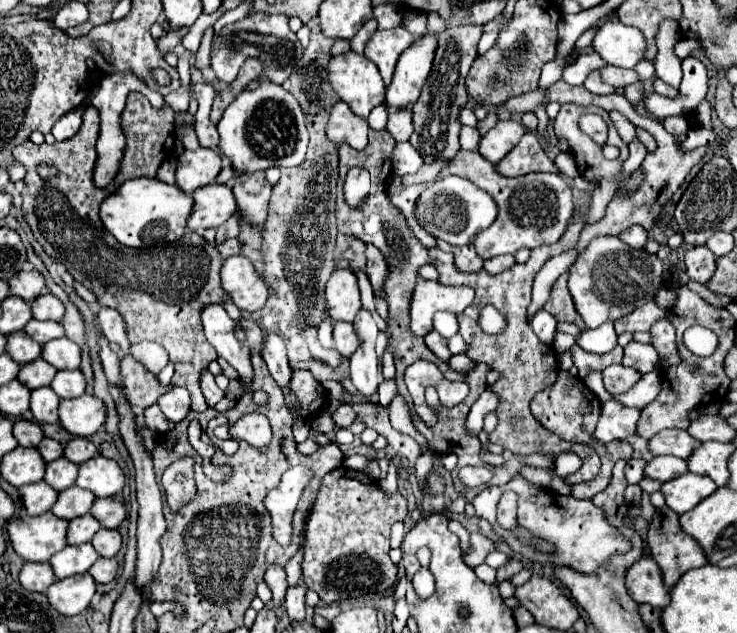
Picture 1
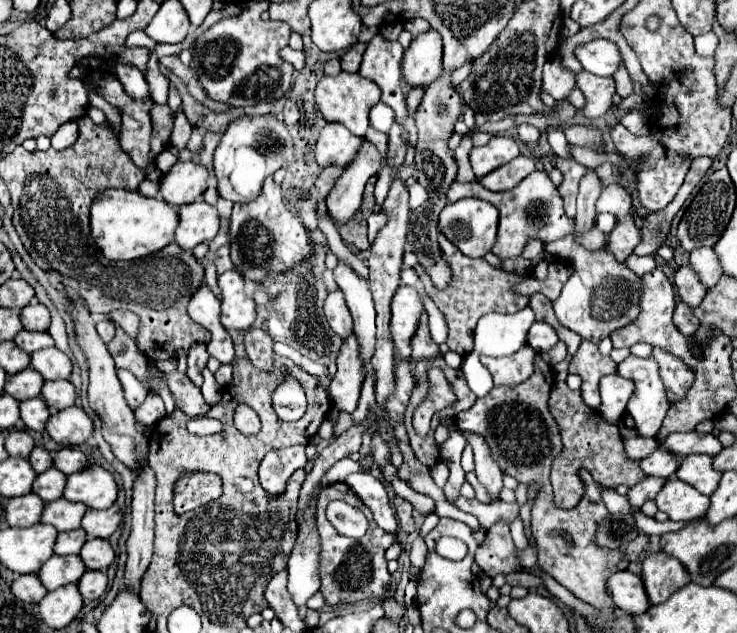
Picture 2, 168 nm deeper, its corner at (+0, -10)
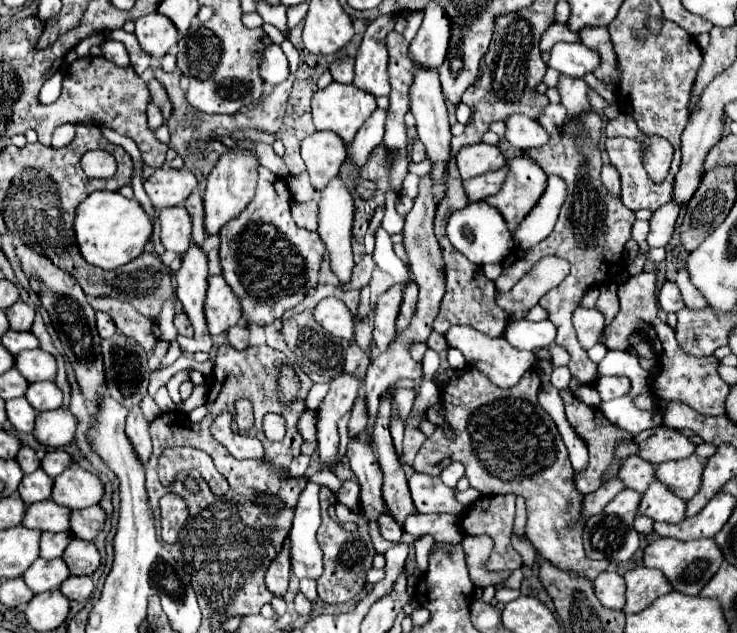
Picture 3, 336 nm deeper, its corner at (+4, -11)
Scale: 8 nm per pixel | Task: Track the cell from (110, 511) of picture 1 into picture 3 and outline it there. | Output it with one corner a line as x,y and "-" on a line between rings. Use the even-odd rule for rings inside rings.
90,506
84,510
74,510
70,516
70,532
82,540
94,540
106,522
106,512
102,506

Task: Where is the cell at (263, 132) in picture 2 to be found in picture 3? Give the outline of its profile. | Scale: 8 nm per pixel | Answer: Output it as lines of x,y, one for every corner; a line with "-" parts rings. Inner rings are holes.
232,148
220,156
220,162
212,168
208,176
208,186
204,192
204,226
208,234
218,234
220,228
236,218
256,194
256,168
258,156
252,148

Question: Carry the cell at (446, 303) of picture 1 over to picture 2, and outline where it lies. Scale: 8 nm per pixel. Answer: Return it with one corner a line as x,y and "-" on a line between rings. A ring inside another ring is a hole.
398,287
392,297
392,319
390,319
390,335
396,345
398,355
408,361
410,359
410,339
412,331
416,331
416,319
420,319
420,311
424,311
420,295
416,287

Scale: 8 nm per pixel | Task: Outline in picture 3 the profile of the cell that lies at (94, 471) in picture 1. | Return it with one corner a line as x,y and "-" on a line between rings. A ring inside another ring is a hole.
72,464
58,478
54,478
52,500
60,506
78,510
78,508
94,506
102,498
104,498
102,480
96,474
84,470
76,464

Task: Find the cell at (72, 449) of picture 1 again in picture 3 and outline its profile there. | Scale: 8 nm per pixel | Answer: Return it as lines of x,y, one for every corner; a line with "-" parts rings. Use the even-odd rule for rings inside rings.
48,450
42,458
42,470
50,476
56,478
60,472
64,472
72,464
72,456
64,450

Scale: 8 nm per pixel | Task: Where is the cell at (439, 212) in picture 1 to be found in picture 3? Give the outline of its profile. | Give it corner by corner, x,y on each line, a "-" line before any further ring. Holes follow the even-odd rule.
470,202
466,208
452,212
446,230
448,230
450,242
456,246
456,250
462,252
470,262
474,262
478,266
484,266
490,262
500,262
514,248
514,240
508,232
508,226
504,222
502,214
486,202

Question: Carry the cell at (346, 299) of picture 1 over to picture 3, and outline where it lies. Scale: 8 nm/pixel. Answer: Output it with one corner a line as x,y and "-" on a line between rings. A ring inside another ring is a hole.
324,298
314,308
316,322
332,336
350,340
354,336
354,316
338,298

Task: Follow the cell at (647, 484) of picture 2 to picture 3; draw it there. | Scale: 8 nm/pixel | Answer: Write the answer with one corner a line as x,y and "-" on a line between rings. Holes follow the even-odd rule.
622,490
620,494
614,496
612,502
606,504
606,508
588,518
586,528
584,528
584,550
586,556
592,560
610,560
610,562
626,562
634,556
634,552
640,546
640,536
634,530
634,516
636,516
636,508
640,506
640,492
632,492
632,490

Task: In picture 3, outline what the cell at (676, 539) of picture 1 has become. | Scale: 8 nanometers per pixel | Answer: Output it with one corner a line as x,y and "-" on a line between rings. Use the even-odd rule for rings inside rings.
634,568
624,574
626,580
626,606
624,614
636,614
648,608
656,598
672,592
672,584
664,580
664,574
654,568

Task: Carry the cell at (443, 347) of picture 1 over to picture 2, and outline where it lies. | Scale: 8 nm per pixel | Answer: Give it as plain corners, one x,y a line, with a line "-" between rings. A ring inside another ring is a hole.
424,313
418,321
418,329
412,337
412,359
434,359
440,355
438,345
432,341
428,331
428,315

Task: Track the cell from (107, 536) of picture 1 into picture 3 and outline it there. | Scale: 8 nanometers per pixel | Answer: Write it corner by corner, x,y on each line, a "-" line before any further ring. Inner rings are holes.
74,538
64,550
64,562
76,576
92,576
100,566
100,552
94,542

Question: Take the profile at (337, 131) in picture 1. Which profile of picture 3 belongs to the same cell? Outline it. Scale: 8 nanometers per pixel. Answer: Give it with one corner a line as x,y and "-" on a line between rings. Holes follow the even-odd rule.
314,132
312,136
306,136
300,150
316,190
322,190
346,160
346,144
334,132

